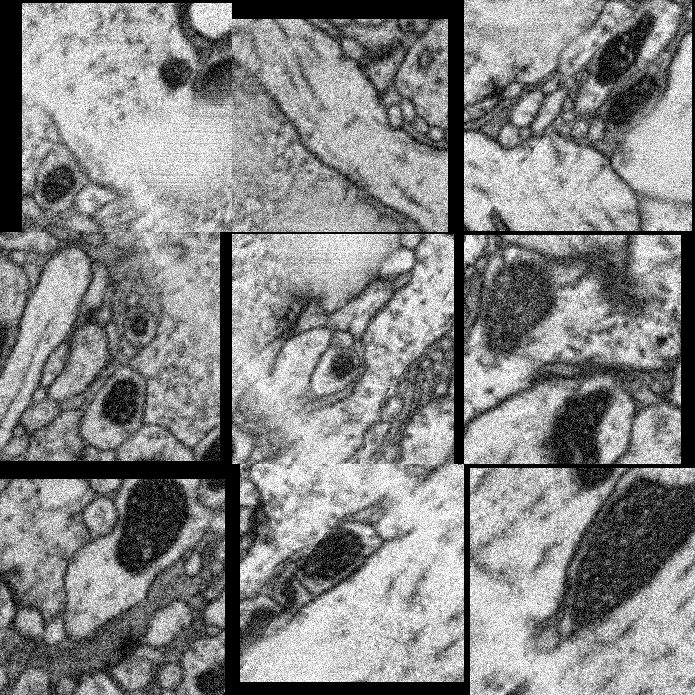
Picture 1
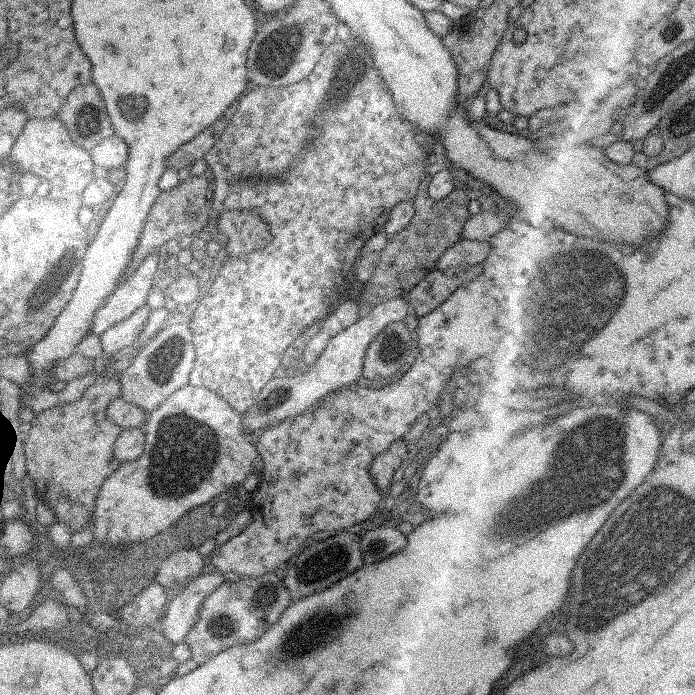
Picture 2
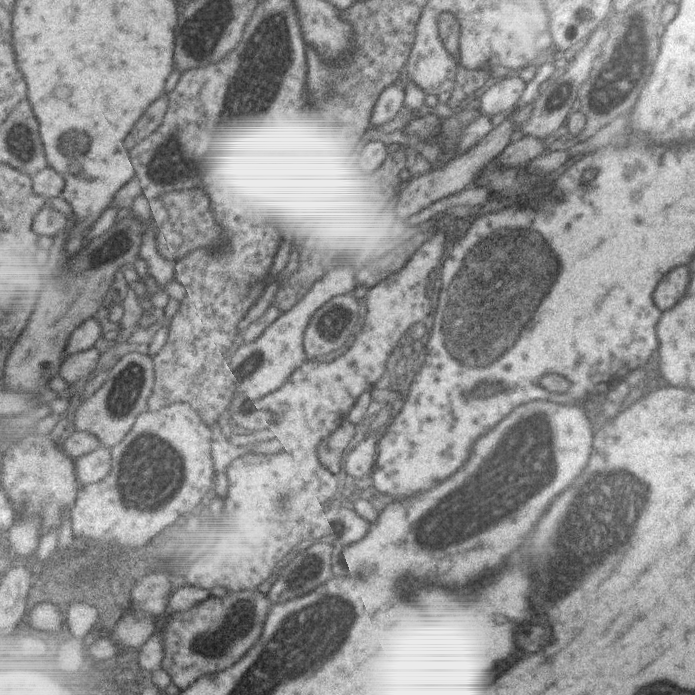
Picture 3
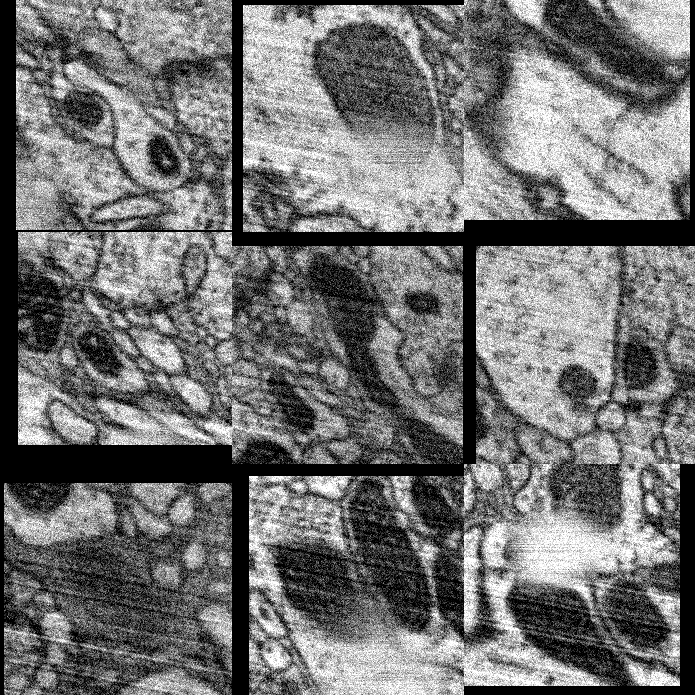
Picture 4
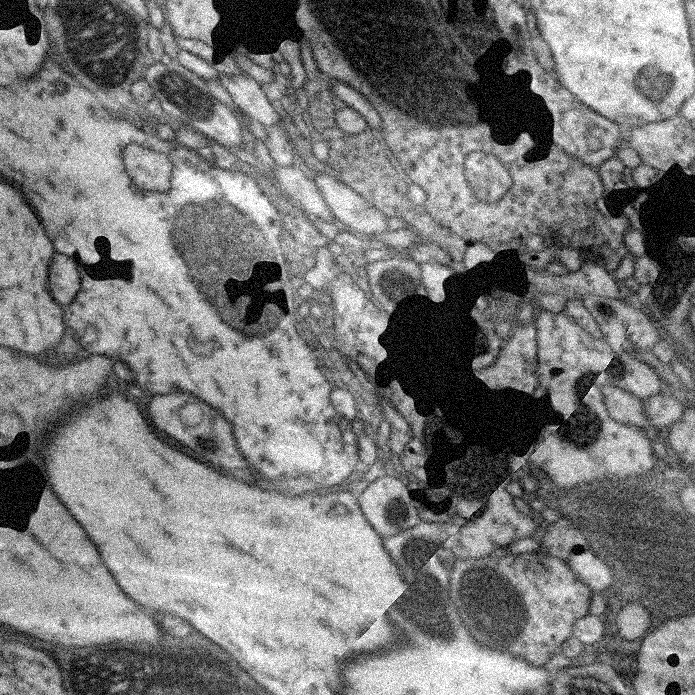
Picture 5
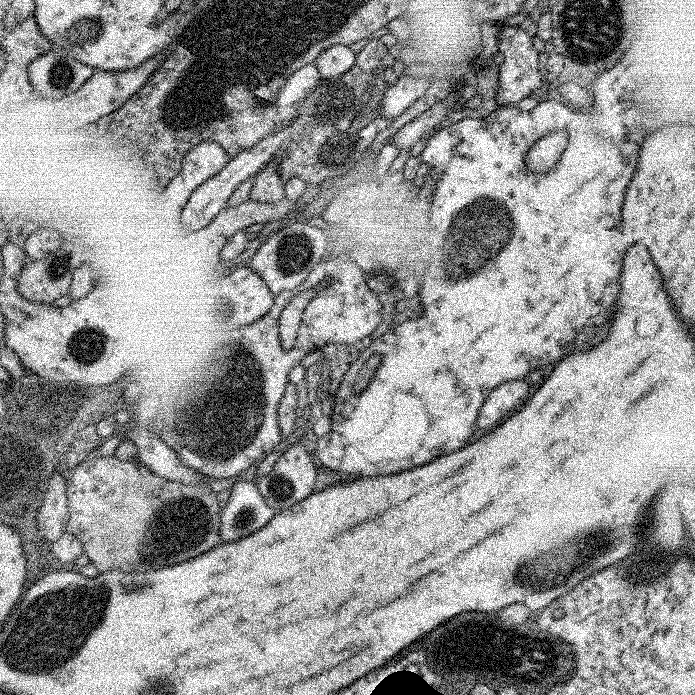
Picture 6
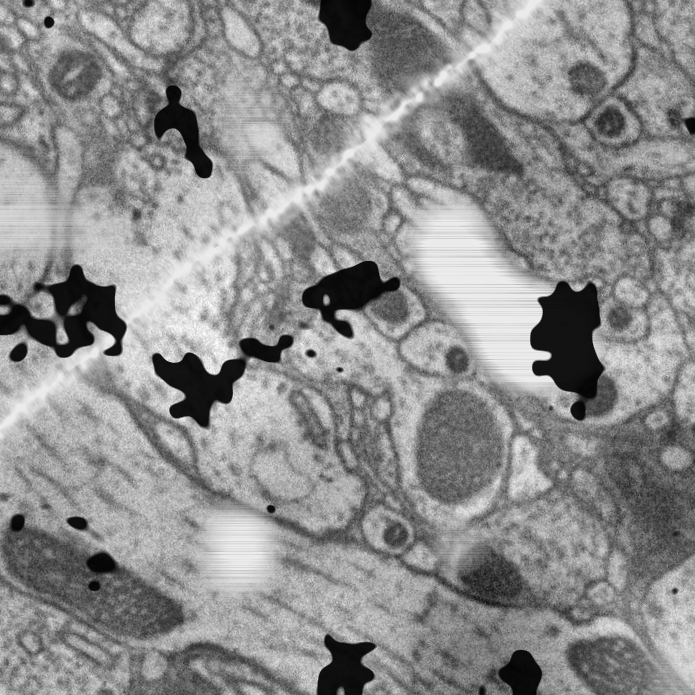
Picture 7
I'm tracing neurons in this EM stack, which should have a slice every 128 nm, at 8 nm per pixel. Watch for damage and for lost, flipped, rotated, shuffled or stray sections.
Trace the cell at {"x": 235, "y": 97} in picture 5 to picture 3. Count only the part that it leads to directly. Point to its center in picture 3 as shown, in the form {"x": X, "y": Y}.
{"x": 501, "y": 99}

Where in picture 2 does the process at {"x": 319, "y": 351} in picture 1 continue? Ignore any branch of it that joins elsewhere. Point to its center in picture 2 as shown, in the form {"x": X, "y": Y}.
{"x": 344, "y": 361}

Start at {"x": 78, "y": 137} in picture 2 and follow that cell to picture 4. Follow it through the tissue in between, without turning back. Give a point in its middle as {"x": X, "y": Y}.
{"x": 642, "y": 376}

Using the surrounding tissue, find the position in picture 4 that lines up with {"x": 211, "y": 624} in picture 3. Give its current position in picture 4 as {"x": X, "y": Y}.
{"x": 656, "y": 608}

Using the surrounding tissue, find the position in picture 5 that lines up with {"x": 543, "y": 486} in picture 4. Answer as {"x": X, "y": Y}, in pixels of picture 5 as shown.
{"x": 425, "y": 440}

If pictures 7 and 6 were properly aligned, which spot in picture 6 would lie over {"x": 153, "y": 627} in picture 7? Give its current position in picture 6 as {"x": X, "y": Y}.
{"x": 520, "y": 586}

